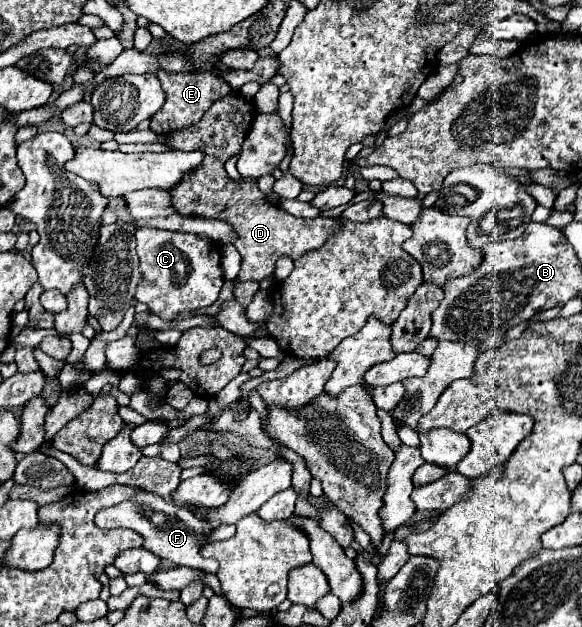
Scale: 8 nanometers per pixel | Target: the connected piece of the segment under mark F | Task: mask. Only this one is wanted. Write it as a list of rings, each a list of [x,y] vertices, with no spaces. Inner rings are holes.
[[[141,489],[141,493],[137,493],[131,501],[101,509],[95,515],[95,523],[101,529],[117,529],[117,527],[127,527],[133,529],[137,533],[141,533],[145,537],[143,547],[153,551],[155,555],[175,563],[175,565],[185,565],[191,569],[201,569],[207,573],[216,574],[219,569],[219,563],[213,559],[205,559],[201,557],[199,549],[209,543],[209,533],[211,529],[205,529],[205,521],[201,521],[199,515],[187,511],[187,509],[179,509],[173,507],[171,503],[167,503],[163,497],[149,493],[145,489]]]

